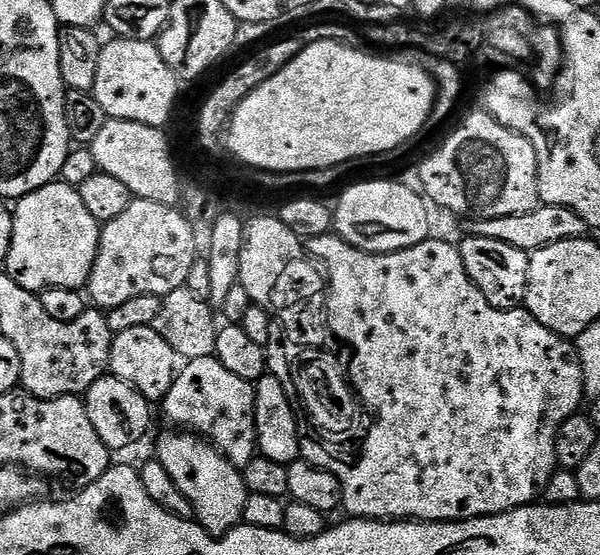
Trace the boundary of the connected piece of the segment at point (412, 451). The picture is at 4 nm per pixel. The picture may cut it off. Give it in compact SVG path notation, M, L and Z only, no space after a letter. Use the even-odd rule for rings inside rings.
M327 235L324 237L312 237L305 242L306 252L310 254L315 262L320 263L324 270L325 276L328 278L328 296L326 298L326 315L325 322L329 332L342 333L342 337L350 337L350 341L354 341L354 346L358 348L358 357L354 360L354 381L358 381L358 389L362 389L362 397L366 397L366 401L370 401L370 406L374 408L374 413L378 413L378 425L374 428L374 434L370 436L370 449L366 449L366 460L362 460L354 469L338 469L338 482L342 488L342 504L343 510L347 509L349 516L354 519L363 521L404 521L413 519L416 521L424 521L433 523L435 521L471 521L473 517L492 517L495 513L506 513L509 509L518 509L522 505L535 504L543 496L546 484L550 476L555 473L558 460L556 459L556 435L558 428L569 419L571 415L579 412L584 405L584 379L580 371L580 359L578 358L577 348L567 338L556 335L552 331L548 331L548 327L544 327L525 308L504 310L492 307L492 303L488 303L488 299L484 299L484 295L480 295L480 291L468 279L468 271L464 271L464 259L460 255L458 245L452 243L449 245L446 241L434 241L435 239L427 239L421 241L416 247L405 249L404 251L396 251L395 253L365 253L356 247L349 245L343 237L337 235Z

